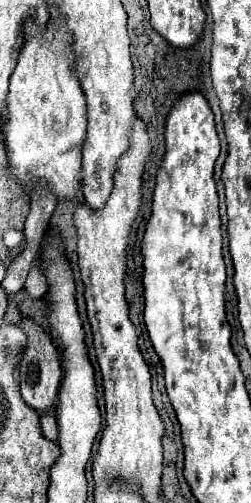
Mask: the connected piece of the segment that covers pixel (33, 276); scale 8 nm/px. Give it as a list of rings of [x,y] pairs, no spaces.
[[[37,261],[31,265],[25,289],[33,299],[41,299],[41,295],[45,295],[45,291],[47,291],[47,279],[45,279],[41,267],[37,265]]]

